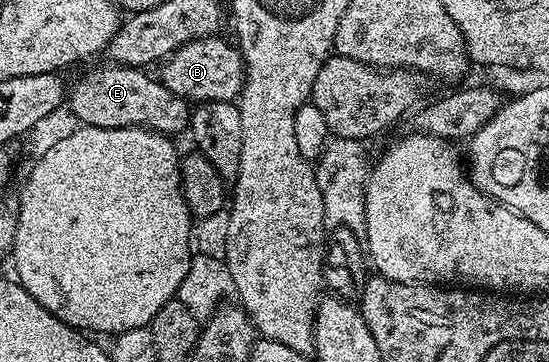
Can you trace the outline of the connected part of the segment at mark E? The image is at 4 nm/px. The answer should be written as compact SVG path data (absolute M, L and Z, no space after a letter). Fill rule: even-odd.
M105 64L102 70L93 70L90 74L85 74L77 83L72 83L71 89L67 94L68 109L73 109L73 114L78 118L78 123L81 126L94 126L95 128L123 128L124 126L144 126L146 130L154 130L156 134L164 134L166 136L177 136L180 130L184 131L189 124L189 116L191 113L191 106L186 99L181 98L175 92L171 92L164 86L156 77L148 78L144 69L135 66L114 66L112 64Z

